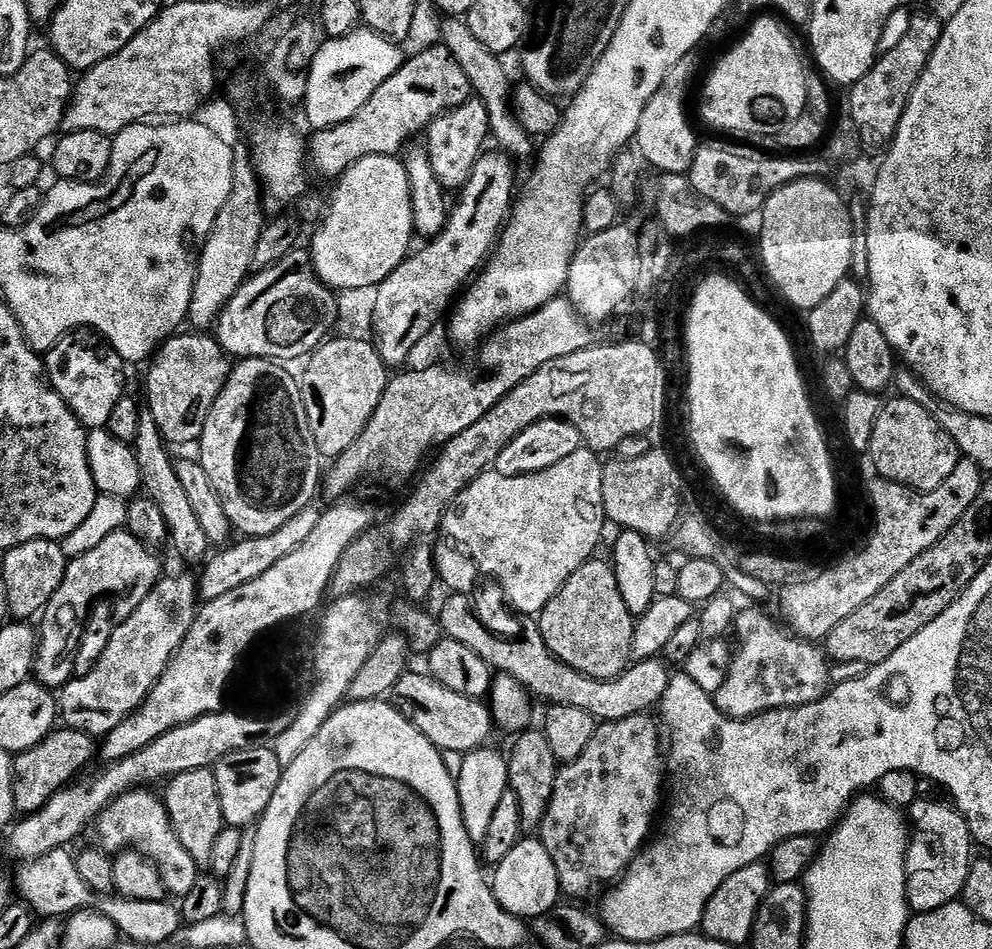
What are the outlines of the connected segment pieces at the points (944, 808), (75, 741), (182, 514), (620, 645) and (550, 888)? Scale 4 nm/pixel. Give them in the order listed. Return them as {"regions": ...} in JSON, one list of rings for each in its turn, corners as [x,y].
{"regions":[[[[917,799],[910,809],[910,824],[924,835],[924,840],[913,839],[908,846],[908,906],[913,913],[933,912],[961,899],[968,871],[972,869],[974,841],[962,813],[951,803]]],[[[67,726],[57,727],[45,740],[38,742],[38,746],[15,753],[12,761],[12,798],[17,813],[36,812],[57,789],[75,781],[95,756],[98,756],[97,741]]],[[[150,418],[141,419],[138,434],[134,441],[134,453],[136,462],[140,467],[140,482],[143,491],[146,493],[147,499],[154,501],[158,510],[162,510],[164,520],[170,529],[171,539],[173,541],[176,539],[177,550],[188,560],[201,559],[200,561],[203,561],[209,555],[210,545],[200,523],[193,514],[190,500],[186,498],[186,490],[182,490],[182,482],[178,482],[173,457],[168,457],[167,450],[169,451],[166,447],[166,441],[160,435],[156,423]]],[[[607,559],[585,561],[566,578],[562,590],[546,602],[538,614],[540,633],[546,646],[566,666],[590,678],[609,680],[620,676],[632,660],[634,613],[622,602],[618,578]]],[[[521,838],[510,850],[510,854],[506,854],[506,858],[495,865],[493,872],[496,873],[490,876],[490,885],[494,898],[499,906],[520,920],[534,921],[542,914],[553,911],[561,903],[560,879],[554,860],[538,838]]]]}

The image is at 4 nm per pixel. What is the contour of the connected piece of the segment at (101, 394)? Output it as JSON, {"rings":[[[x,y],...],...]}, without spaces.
{"rings":[[[73,329],[64,335],[58,343],[45,353],[45,375],[56,393],[66,402],[68,408],[79,418],[81,425],[88,428],[107,427],[113,406],[123,399],[124,371],[126,365],[117,352],[109,350],[107,345],[89,329]]]}

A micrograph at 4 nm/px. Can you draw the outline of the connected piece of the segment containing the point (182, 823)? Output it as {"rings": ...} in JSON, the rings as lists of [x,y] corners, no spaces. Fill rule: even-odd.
{"rings":[[[212,768],[186,770],[171,777],[164,786],[162,799],[168,812],[167,821],[172,825],[174,834],[178,834],[178,842],[186,846],[190,858],[194,858],[197,865],[207,865],[212,859],[213,846],[226,826],[222,806],[218,806],[217,787],[214,786]]]}

